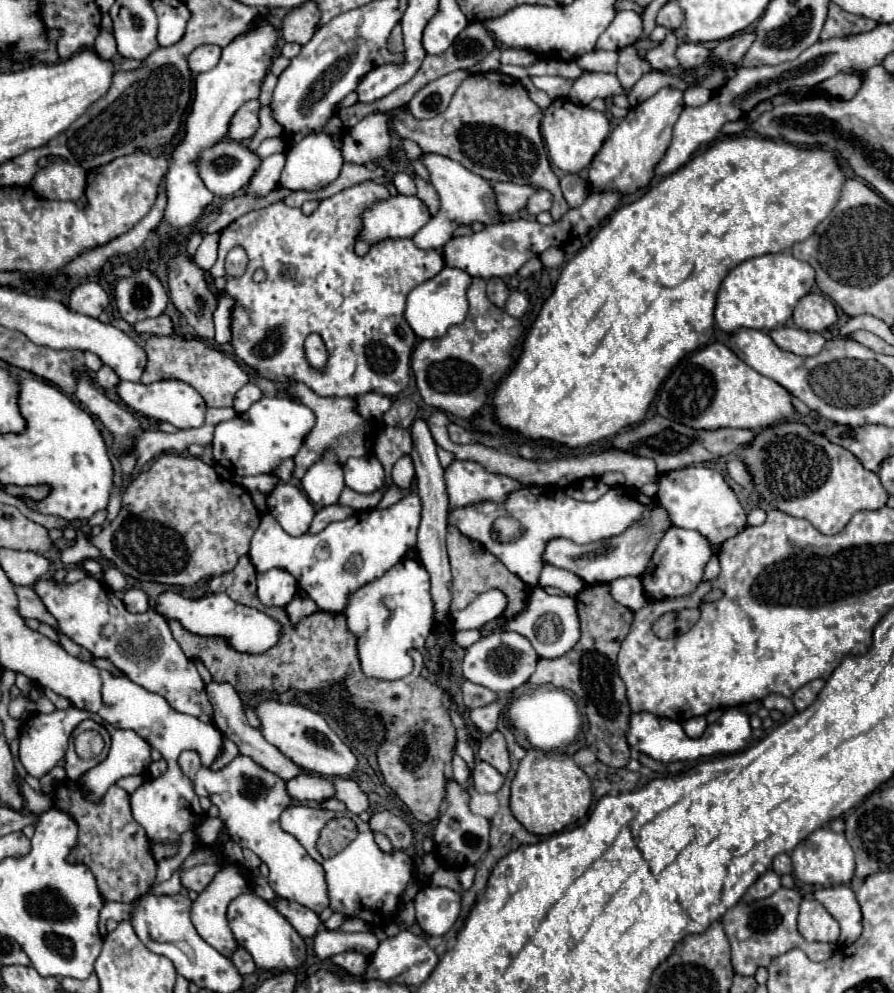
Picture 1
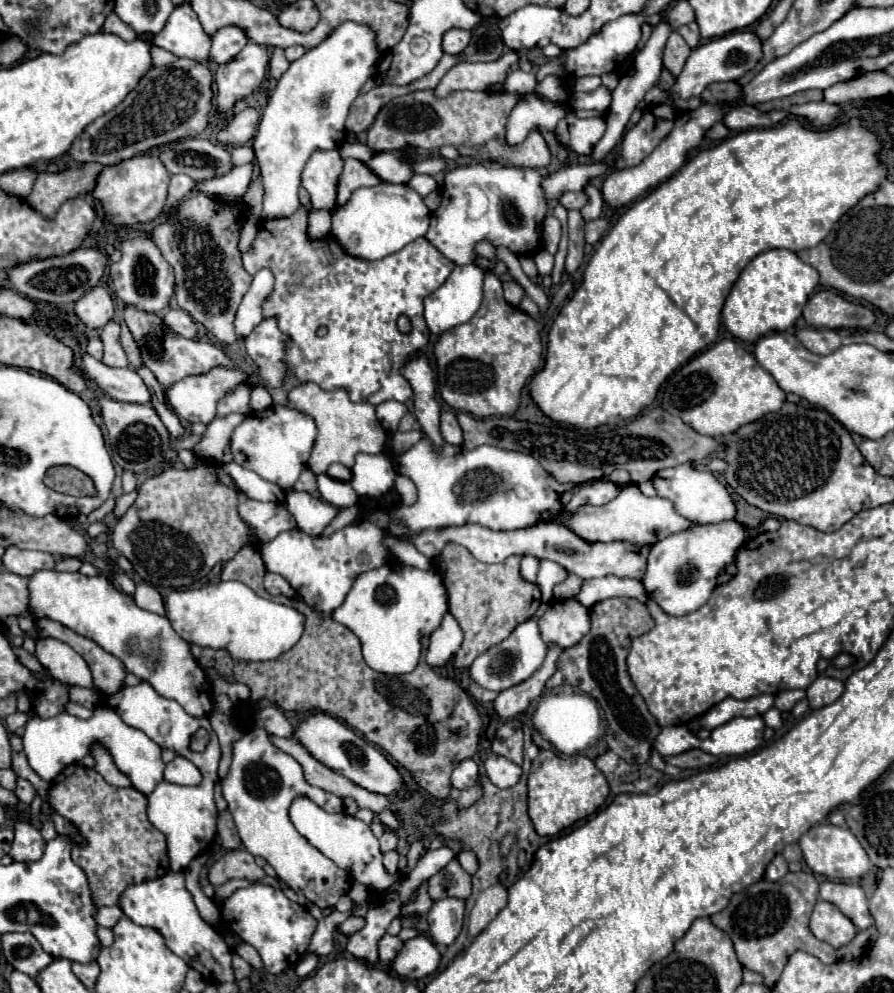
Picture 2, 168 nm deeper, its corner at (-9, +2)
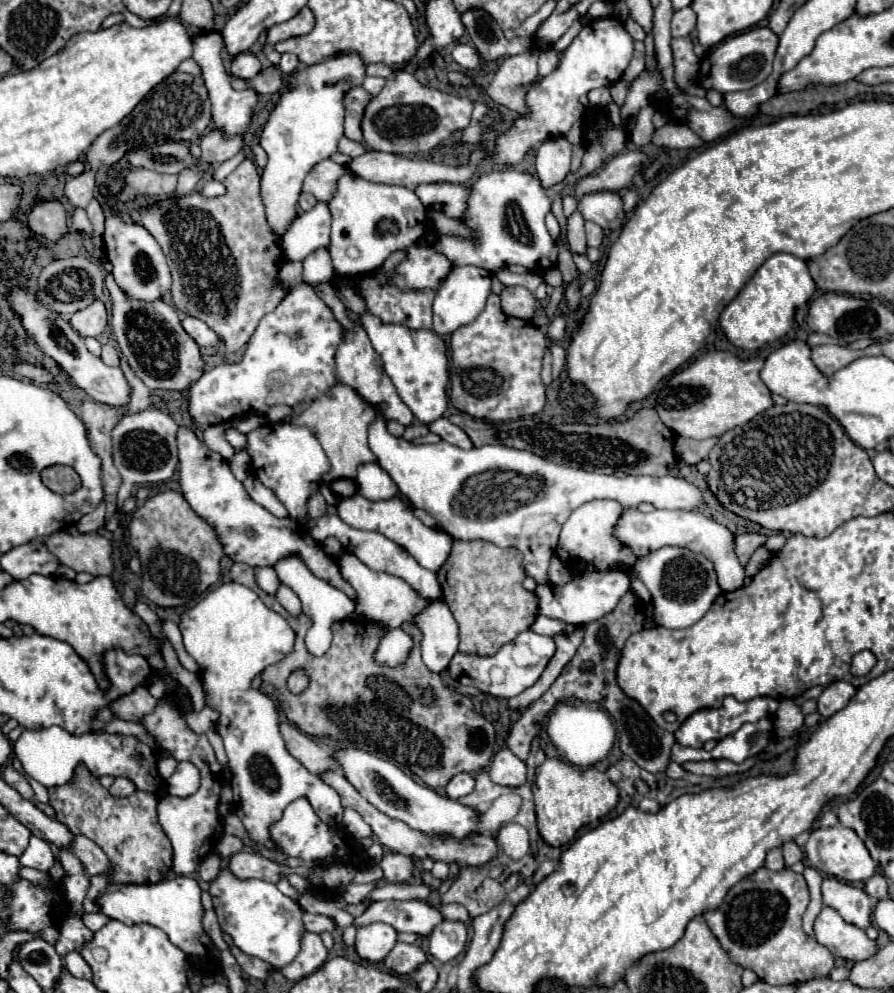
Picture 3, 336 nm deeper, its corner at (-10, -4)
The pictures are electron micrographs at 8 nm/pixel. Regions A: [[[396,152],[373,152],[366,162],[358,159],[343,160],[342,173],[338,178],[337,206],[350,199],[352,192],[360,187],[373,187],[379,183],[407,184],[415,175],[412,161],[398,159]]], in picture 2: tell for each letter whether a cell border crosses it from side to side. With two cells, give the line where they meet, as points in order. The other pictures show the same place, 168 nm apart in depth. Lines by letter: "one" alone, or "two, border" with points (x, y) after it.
A: two, border (363, 164), (373, 172), (381, 181)

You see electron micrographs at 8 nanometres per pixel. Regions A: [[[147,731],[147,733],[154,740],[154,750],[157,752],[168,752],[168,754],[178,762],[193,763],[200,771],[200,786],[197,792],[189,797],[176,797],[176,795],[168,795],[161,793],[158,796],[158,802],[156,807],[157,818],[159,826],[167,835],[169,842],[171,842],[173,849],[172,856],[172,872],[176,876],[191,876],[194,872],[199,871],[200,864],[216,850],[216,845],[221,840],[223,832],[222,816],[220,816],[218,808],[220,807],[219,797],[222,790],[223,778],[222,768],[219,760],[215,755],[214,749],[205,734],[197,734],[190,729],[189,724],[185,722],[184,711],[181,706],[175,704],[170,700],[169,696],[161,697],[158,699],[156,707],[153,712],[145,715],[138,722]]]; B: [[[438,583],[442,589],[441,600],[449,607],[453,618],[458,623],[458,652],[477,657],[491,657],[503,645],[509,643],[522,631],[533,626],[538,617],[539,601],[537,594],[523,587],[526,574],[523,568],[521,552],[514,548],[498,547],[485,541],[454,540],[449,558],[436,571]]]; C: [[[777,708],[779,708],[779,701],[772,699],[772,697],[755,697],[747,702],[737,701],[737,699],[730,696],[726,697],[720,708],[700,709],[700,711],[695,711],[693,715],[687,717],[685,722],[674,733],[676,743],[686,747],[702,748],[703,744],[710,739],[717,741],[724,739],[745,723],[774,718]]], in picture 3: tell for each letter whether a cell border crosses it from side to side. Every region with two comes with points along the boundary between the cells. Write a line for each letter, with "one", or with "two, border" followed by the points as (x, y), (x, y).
A: one
B: one
C: one

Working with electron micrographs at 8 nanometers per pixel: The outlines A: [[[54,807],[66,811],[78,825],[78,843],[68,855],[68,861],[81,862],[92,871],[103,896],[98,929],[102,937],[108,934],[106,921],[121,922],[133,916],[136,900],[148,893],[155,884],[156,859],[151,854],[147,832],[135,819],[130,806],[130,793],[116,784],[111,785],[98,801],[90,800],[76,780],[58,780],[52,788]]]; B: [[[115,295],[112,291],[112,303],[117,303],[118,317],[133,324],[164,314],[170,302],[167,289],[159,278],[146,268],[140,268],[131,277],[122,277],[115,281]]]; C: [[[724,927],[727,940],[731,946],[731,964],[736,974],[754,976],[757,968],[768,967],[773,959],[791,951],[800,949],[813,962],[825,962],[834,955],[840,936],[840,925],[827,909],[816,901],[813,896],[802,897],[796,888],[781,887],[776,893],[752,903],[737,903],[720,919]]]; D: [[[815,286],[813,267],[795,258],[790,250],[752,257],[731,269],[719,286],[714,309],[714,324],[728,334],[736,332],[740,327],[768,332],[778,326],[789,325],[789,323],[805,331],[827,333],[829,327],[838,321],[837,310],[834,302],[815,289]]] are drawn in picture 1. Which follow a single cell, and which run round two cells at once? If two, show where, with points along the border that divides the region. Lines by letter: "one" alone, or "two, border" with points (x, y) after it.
A: two, border (135, 901), (119, 901), (104, 902)
B: one
C: two, border (802, 897), (797, 911), (798, 932), (809, 941), (826, 941), (836, 944)
D: two, border (814, 289), (809, 291), (792, 308), (790, 322)

